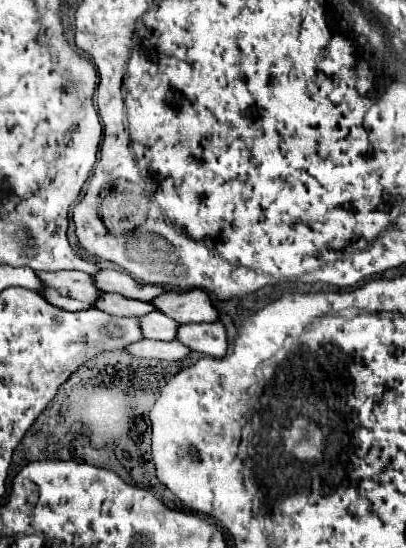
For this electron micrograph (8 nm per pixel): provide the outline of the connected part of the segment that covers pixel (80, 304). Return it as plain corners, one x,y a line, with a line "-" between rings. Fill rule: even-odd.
62,270
62,272
38,272
46,284
44,298
64,310
86,310
94,308
96,300
102,296
94,278
86,272

